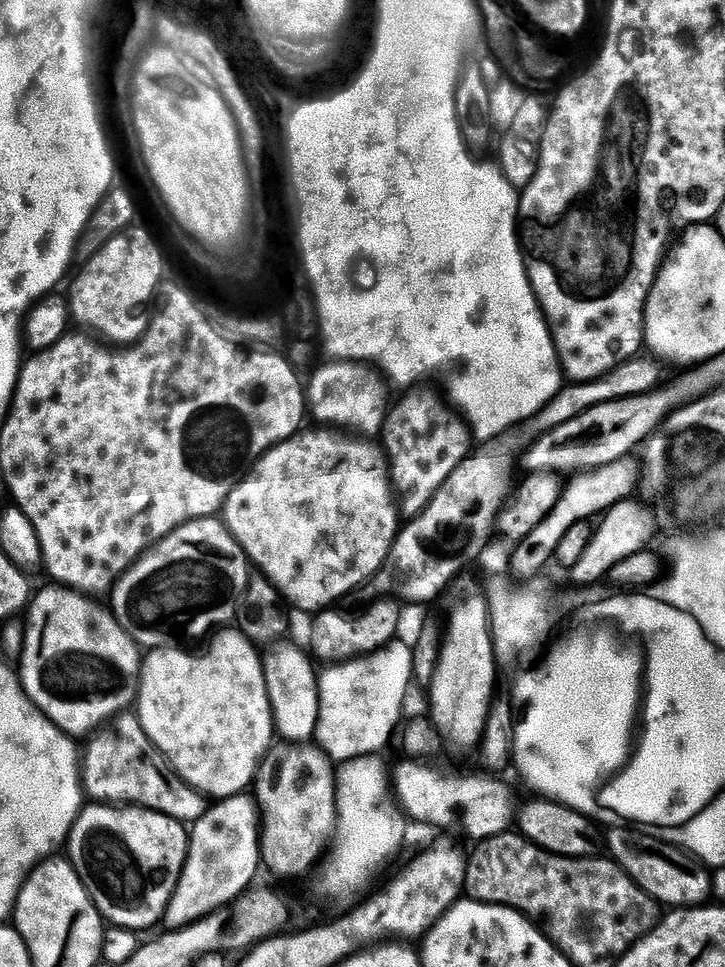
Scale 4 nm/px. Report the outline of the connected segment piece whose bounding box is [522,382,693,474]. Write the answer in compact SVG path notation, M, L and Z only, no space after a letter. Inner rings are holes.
M680 382L670 385L669 388L657 387L654 392L602 402L570 418L570 422L562 422L562 426L550 430L546 435L536 437L531 447L523 453L523 467L525 464L529 473L579 474L606 466L623 456L633 455L672 413L685 404L692 403L693 398L684 389L686 384Z

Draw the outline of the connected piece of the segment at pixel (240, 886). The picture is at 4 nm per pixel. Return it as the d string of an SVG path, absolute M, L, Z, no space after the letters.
M248 794L239 796L227 796L225 800L215 801L209 807L205 816L197 820L190 828L188 841L188 857L184 863L184 869L180 875L178 886L168 903L168 909L164 911L163 927L168 930L189 928L199 920L207 920L219 908L227 909L229 905L240 899L245 892L253 887L252 879L256 871L261 871L260 858L260 833L258 831L258 808L253 797Z

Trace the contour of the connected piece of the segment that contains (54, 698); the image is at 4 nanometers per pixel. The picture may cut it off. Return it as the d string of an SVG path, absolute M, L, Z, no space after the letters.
M63 586L44 588L33 595L27 609L24 629L24 648L20 651L18 675L24 693L36 707L70 737L87 737L117 716L127 713L137 703L140 691L140 665L142 649L116 621L107 607L85 593Z

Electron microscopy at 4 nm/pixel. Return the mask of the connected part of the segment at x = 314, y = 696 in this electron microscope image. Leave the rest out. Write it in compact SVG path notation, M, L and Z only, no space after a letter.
M283 640L272 644L263 653L262 659L267 696L271 702L273 727L279 735L283 735L281 737L285 741L309 741L315 735L320 709L318 674L312 666L311 657L301 647Z

